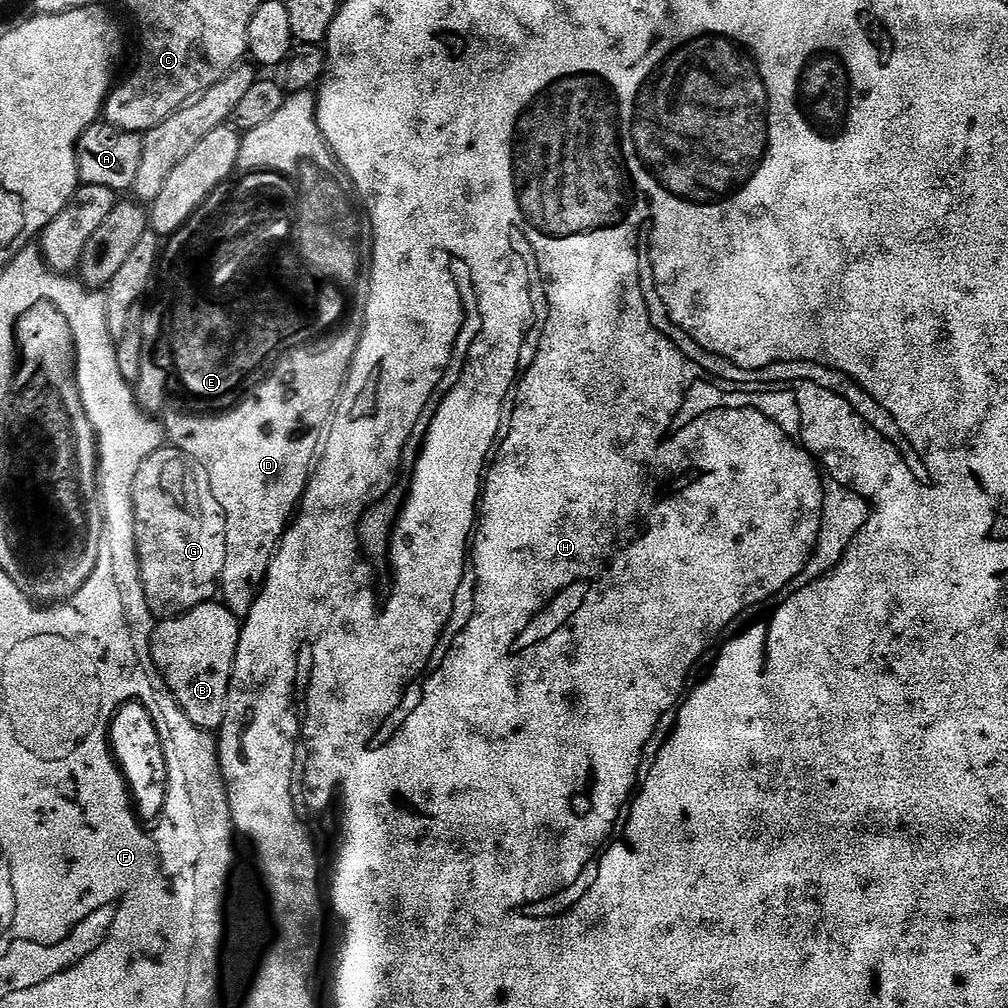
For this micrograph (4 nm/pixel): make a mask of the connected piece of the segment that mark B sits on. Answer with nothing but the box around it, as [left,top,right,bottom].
[152,602,241,730]

